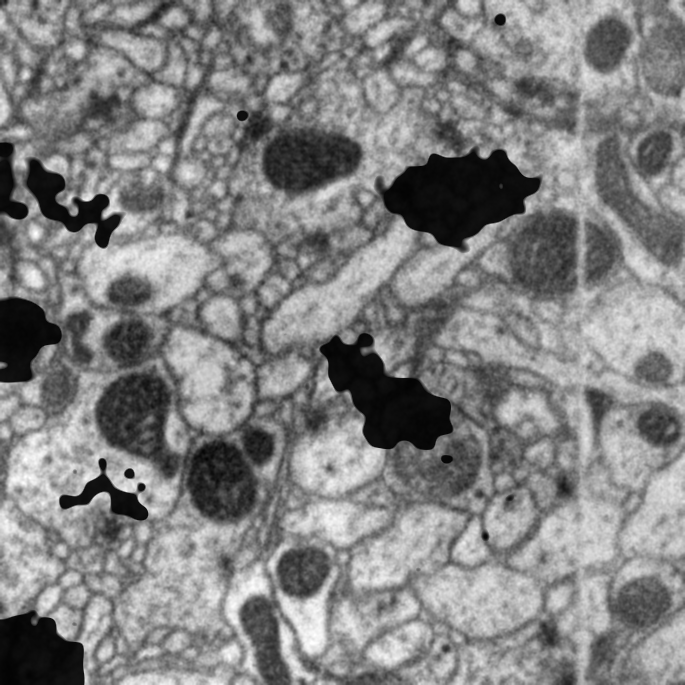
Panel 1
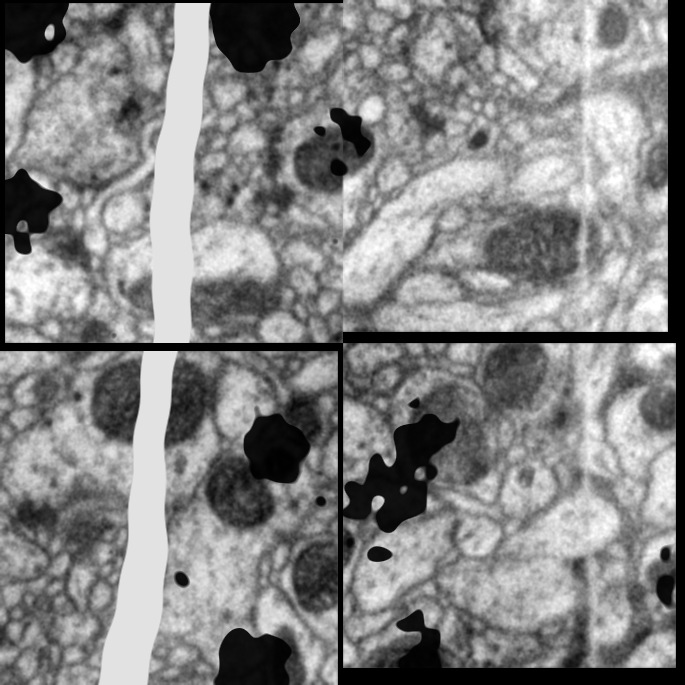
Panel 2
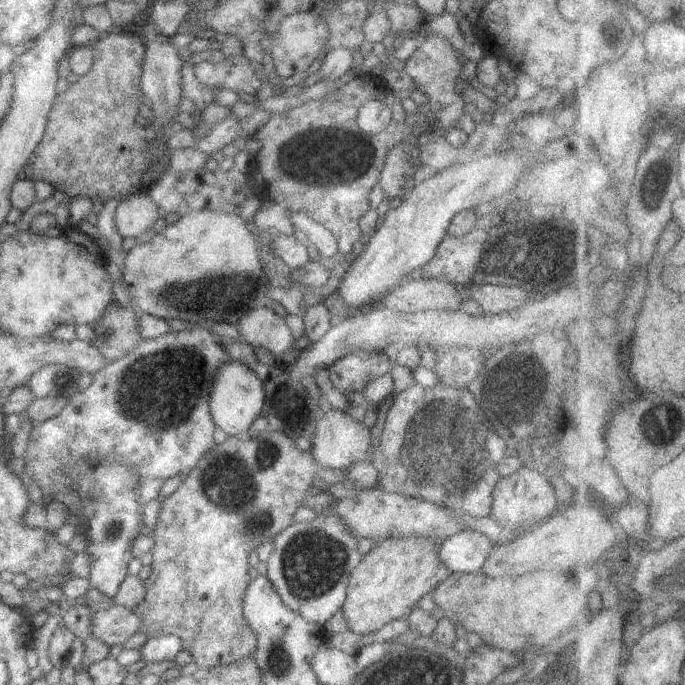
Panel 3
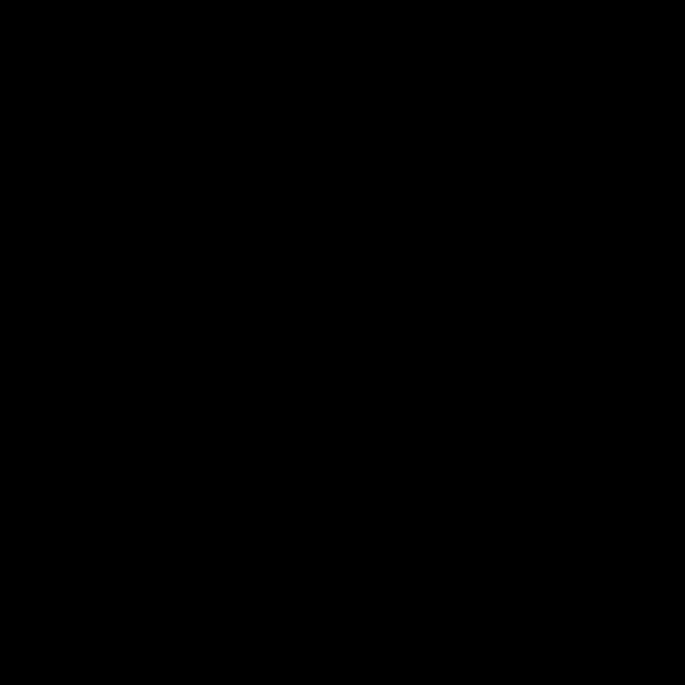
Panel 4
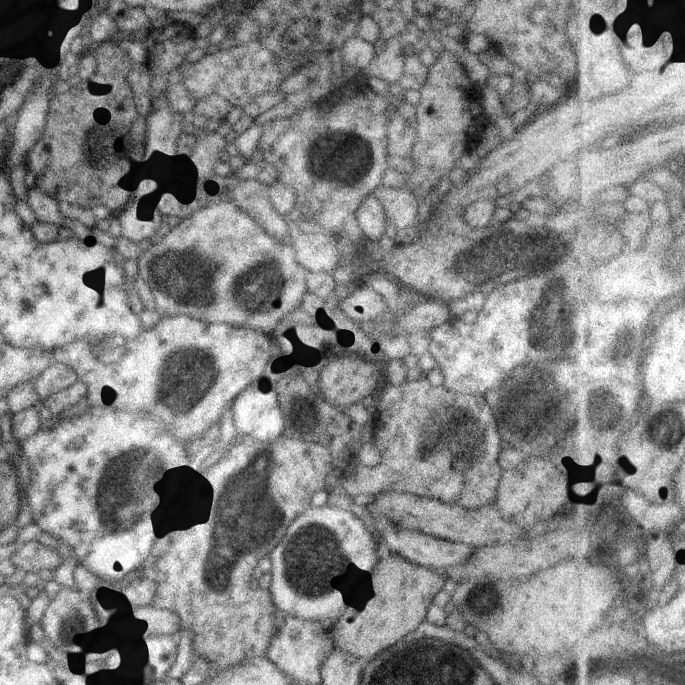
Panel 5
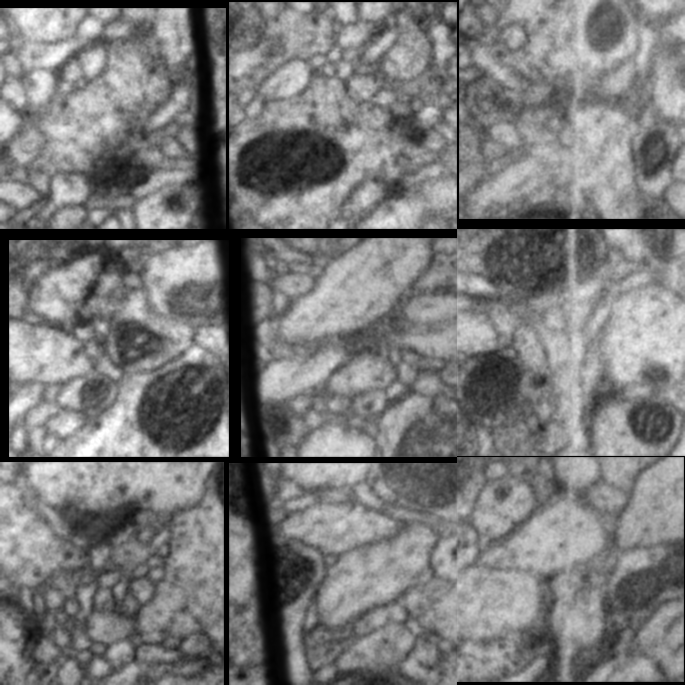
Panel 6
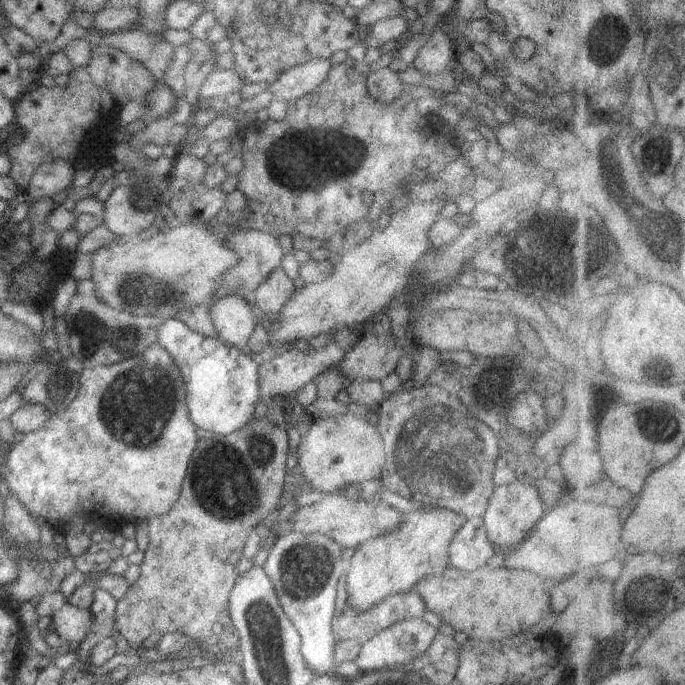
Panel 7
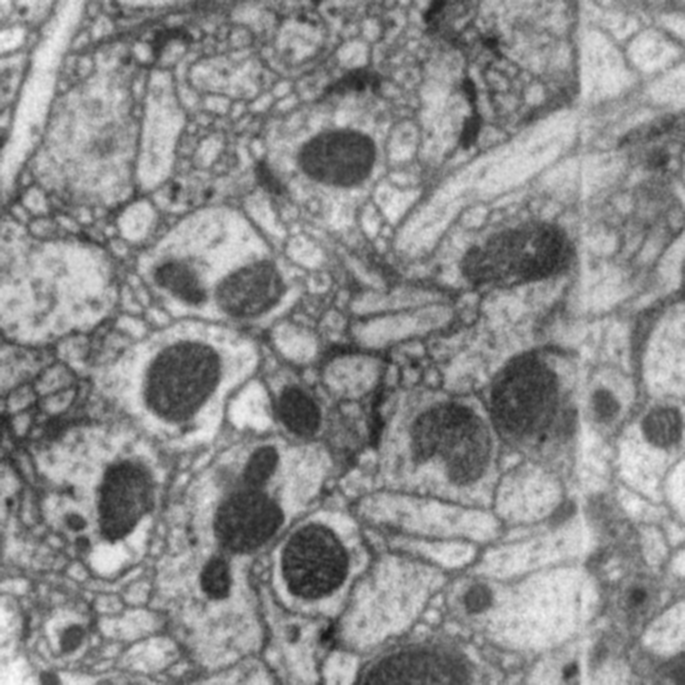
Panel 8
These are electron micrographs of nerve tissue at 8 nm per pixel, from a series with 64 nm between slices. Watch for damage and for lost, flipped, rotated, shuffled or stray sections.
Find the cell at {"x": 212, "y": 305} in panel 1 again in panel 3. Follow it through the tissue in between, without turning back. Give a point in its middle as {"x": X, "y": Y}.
{"x": 263, "y": 327}

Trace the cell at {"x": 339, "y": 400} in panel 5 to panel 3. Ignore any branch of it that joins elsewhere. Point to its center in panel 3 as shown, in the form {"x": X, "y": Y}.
{"x": 354, "y": 373}

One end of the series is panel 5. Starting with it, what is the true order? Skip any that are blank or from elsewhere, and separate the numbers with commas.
5, 8, 3, 2, 6, 7, 1

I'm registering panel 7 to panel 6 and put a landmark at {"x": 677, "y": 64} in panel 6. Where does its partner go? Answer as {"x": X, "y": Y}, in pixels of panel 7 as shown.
{"x": 678, "y": 74}

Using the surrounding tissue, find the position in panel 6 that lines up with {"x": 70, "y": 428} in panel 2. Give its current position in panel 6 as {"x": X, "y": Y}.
{"x": 121, "y": 430}

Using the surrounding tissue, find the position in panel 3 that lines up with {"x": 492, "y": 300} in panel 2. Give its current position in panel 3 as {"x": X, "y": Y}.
{"x": 494, "y": 309}

